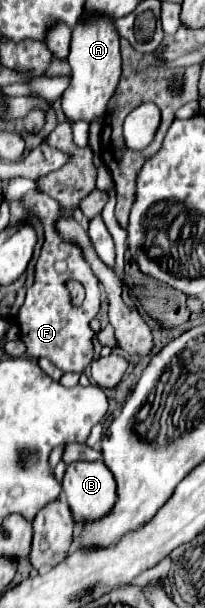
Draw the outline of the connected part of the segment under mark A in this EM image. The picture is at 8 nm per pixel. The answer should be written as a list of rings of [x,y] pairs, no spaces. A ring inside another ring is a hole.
[[[93,18],[79,22],[73,28],[71,36],[71,52],[67,56],[71,66],[71,84],[61,96],[61,108],[65,116],[71,122],[93,122],[99,118],[105,118],[109,100],[113,92],[117,90],[117,84],[121,80],[121,52],[119,52],[119,36],[115,32],[113,20],[105,18]]]

